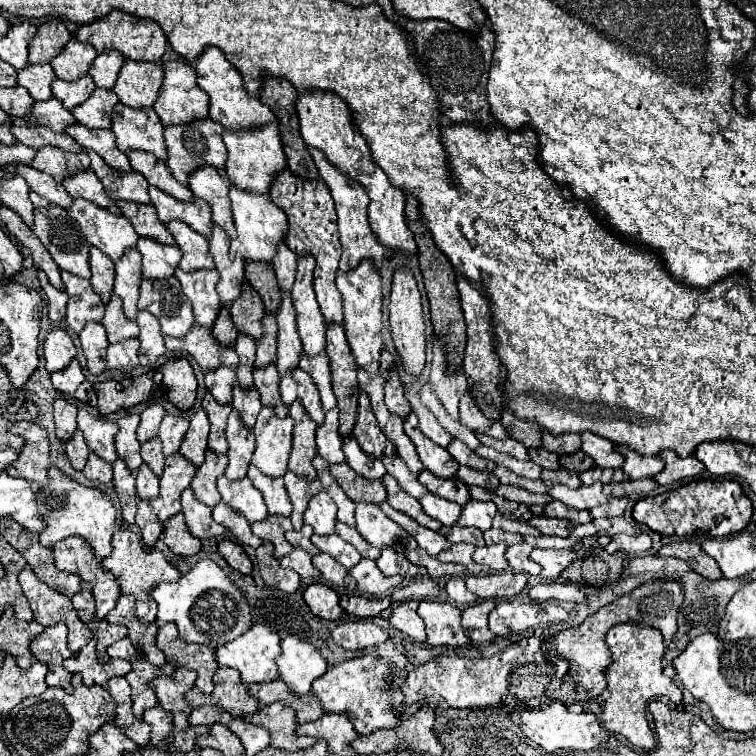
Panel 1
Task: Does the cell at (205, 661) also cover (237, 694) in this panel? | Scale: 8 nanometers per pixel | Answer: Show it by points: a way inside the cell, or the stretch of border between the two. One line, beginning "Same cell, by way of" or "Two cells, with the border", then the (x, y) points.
Two cells, with the border (195, 686), (197, 686), (203, 693), (205, 693), (205, 695), (211, 695), (214, 689), (214, 674), (217, 672), (217, 669), (220, 666)

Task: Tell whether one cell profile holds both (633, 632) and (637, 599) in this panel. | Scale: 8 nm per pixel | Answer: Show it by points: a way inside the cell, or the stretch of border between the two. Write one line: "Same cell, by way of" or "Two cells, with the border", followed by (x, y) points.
Two cells, with the border (611, 665), (611, 651), (609, 651), (606, 636), (609, 629), (615, 625), (633, 622), (644, 626), (656, 627), (663, 634), (666, 644)

